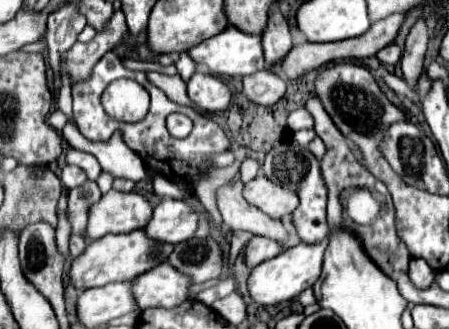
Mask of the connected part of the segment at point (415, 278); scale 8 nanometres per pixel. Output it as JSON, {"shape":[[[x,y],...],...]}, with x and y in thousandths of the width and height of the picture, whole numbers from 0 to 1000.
{"shape":[[[915,790],[911,802],[911,839],[915,839],[915,857],[929,869],[929,875],[951,875],[960,857],[964,857],[964,821],[955,815],[955,802],[947,790]]]}

